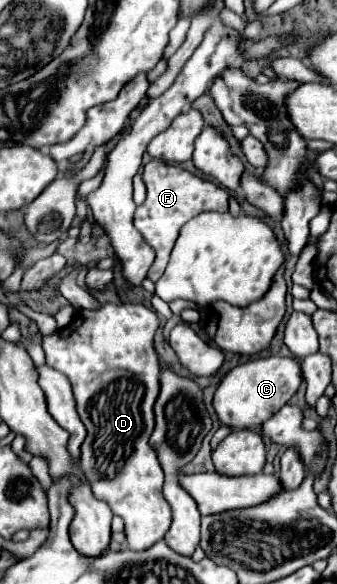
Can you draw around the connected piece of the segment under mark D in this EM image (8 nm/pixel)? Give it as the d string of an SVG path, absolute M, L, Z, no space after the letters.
M107 303L97 311L77 313L67 327L43 337L47 365L67 375L73 387L79 417L87 427L87 439L81 445L81 471L85 473L93 495L105 501L113 515L119 515L125 521L125 535L131 551L145 551L147 547L153 547L157 541L163 541L171 527L171 507L163 497L165 473L149 445L149 435L155 425L153 405L159 395L159 361L153 349L153 335L157 327L159 317L153 309L139 303Z

